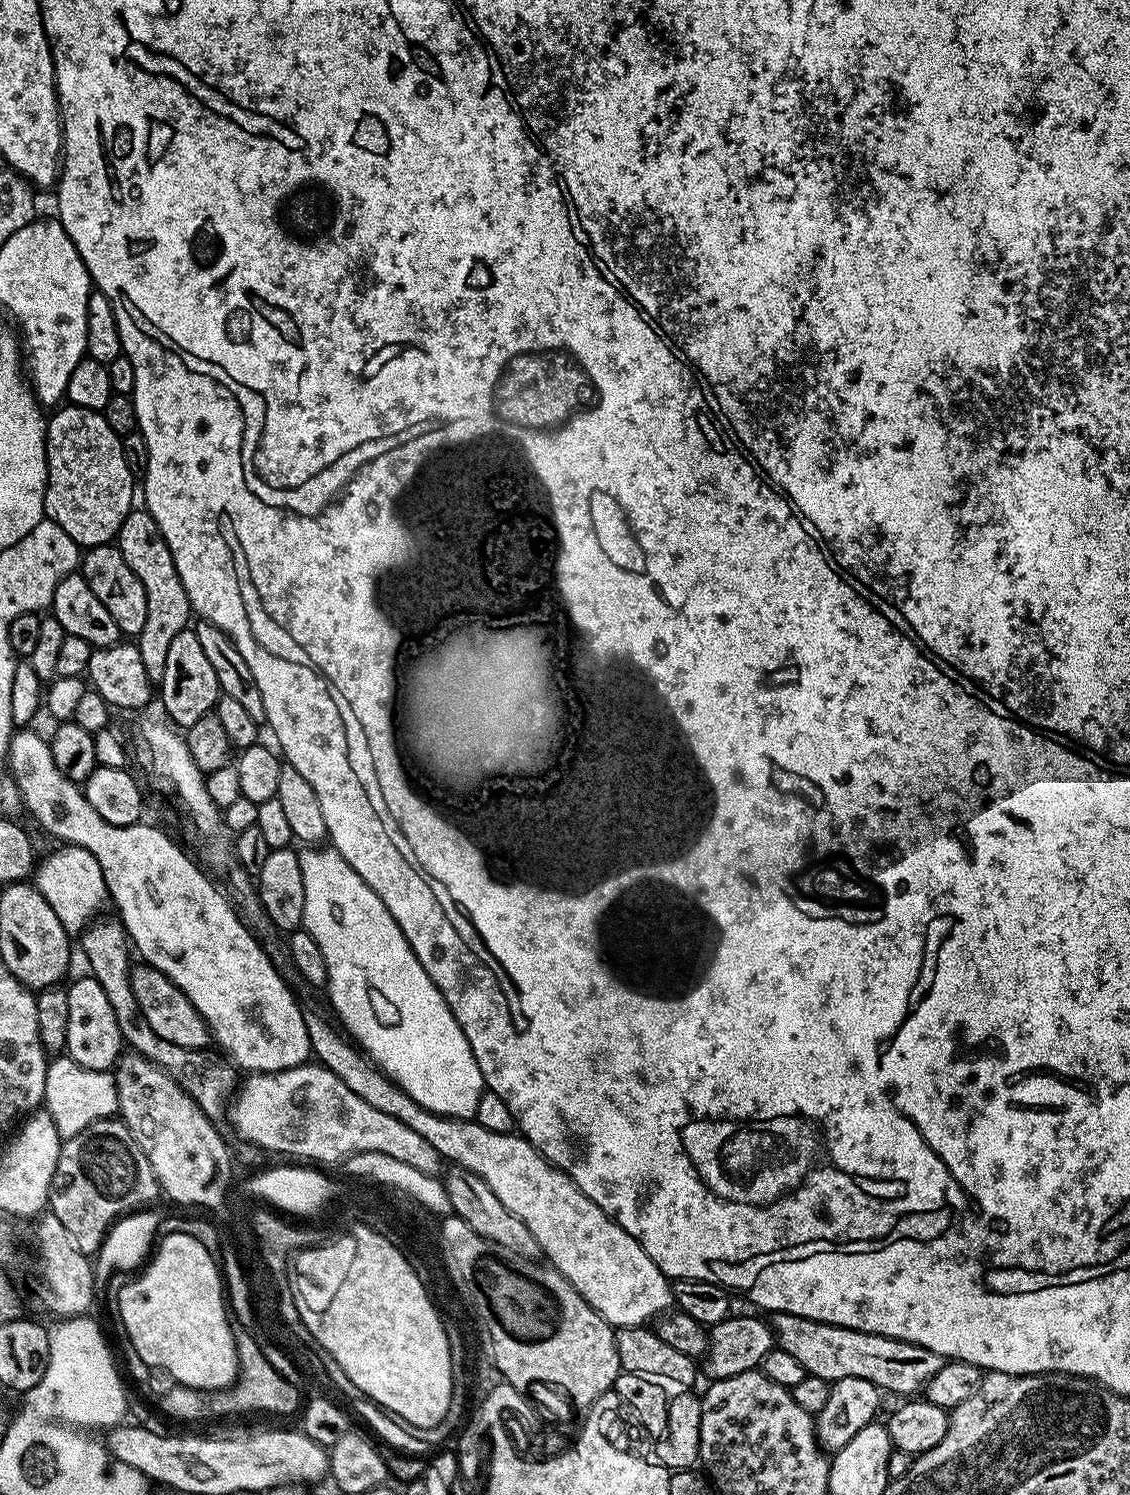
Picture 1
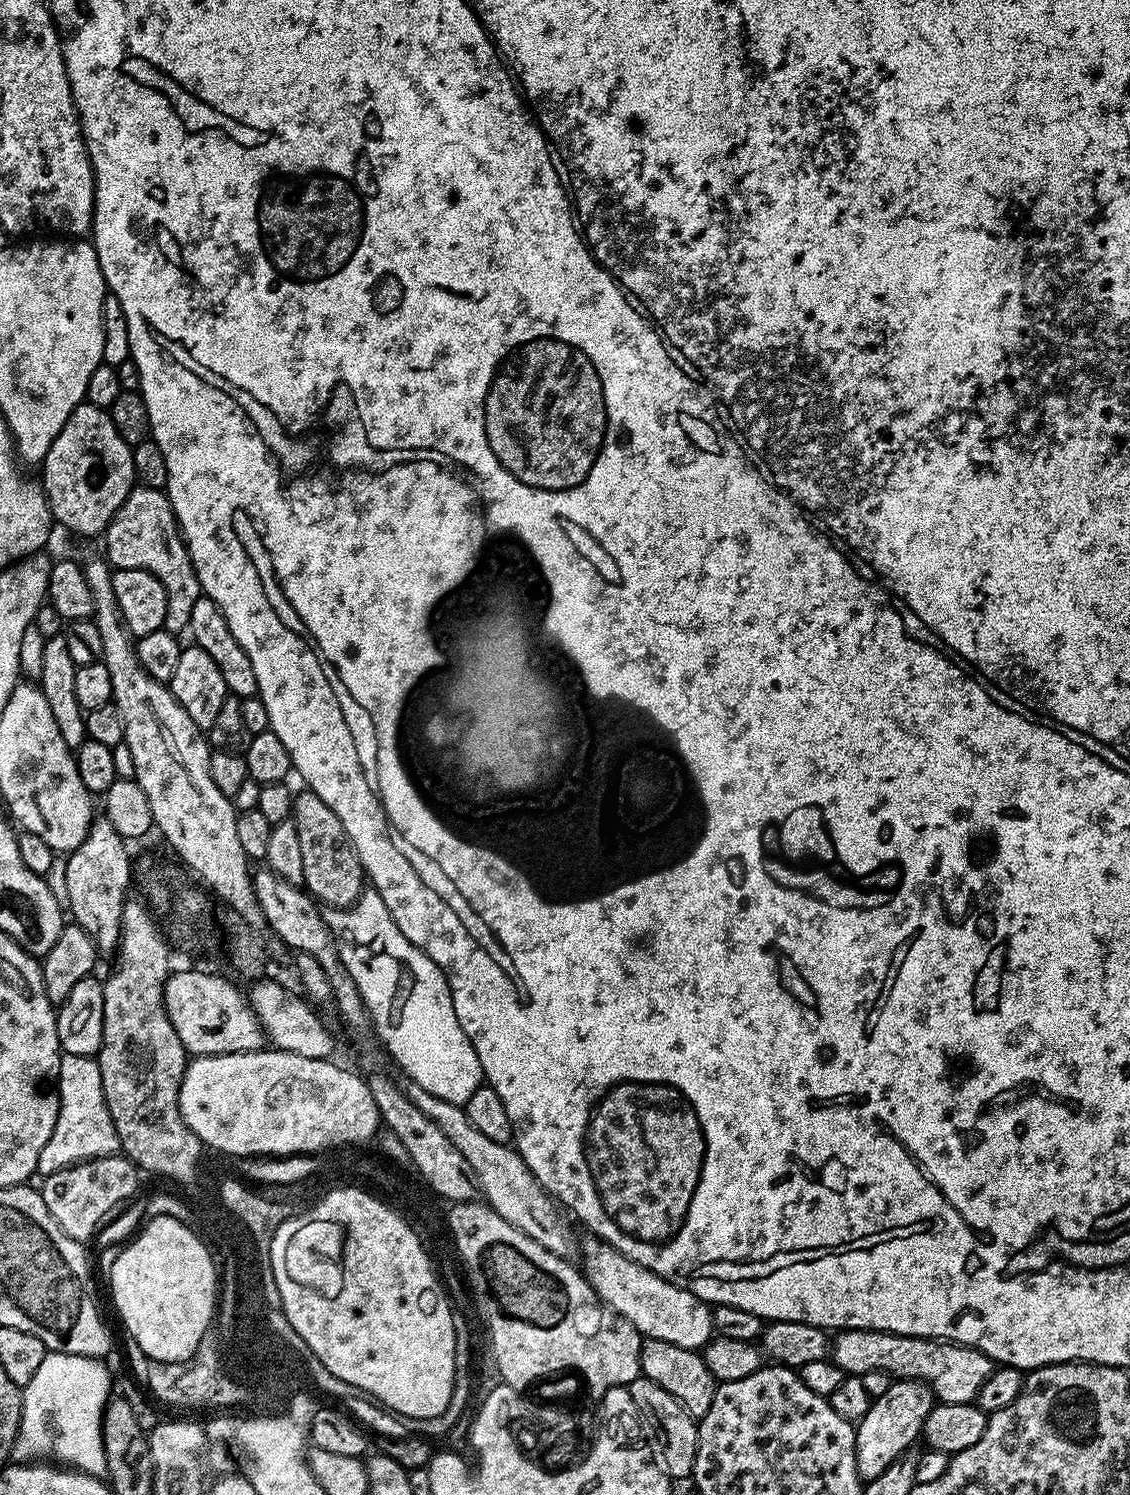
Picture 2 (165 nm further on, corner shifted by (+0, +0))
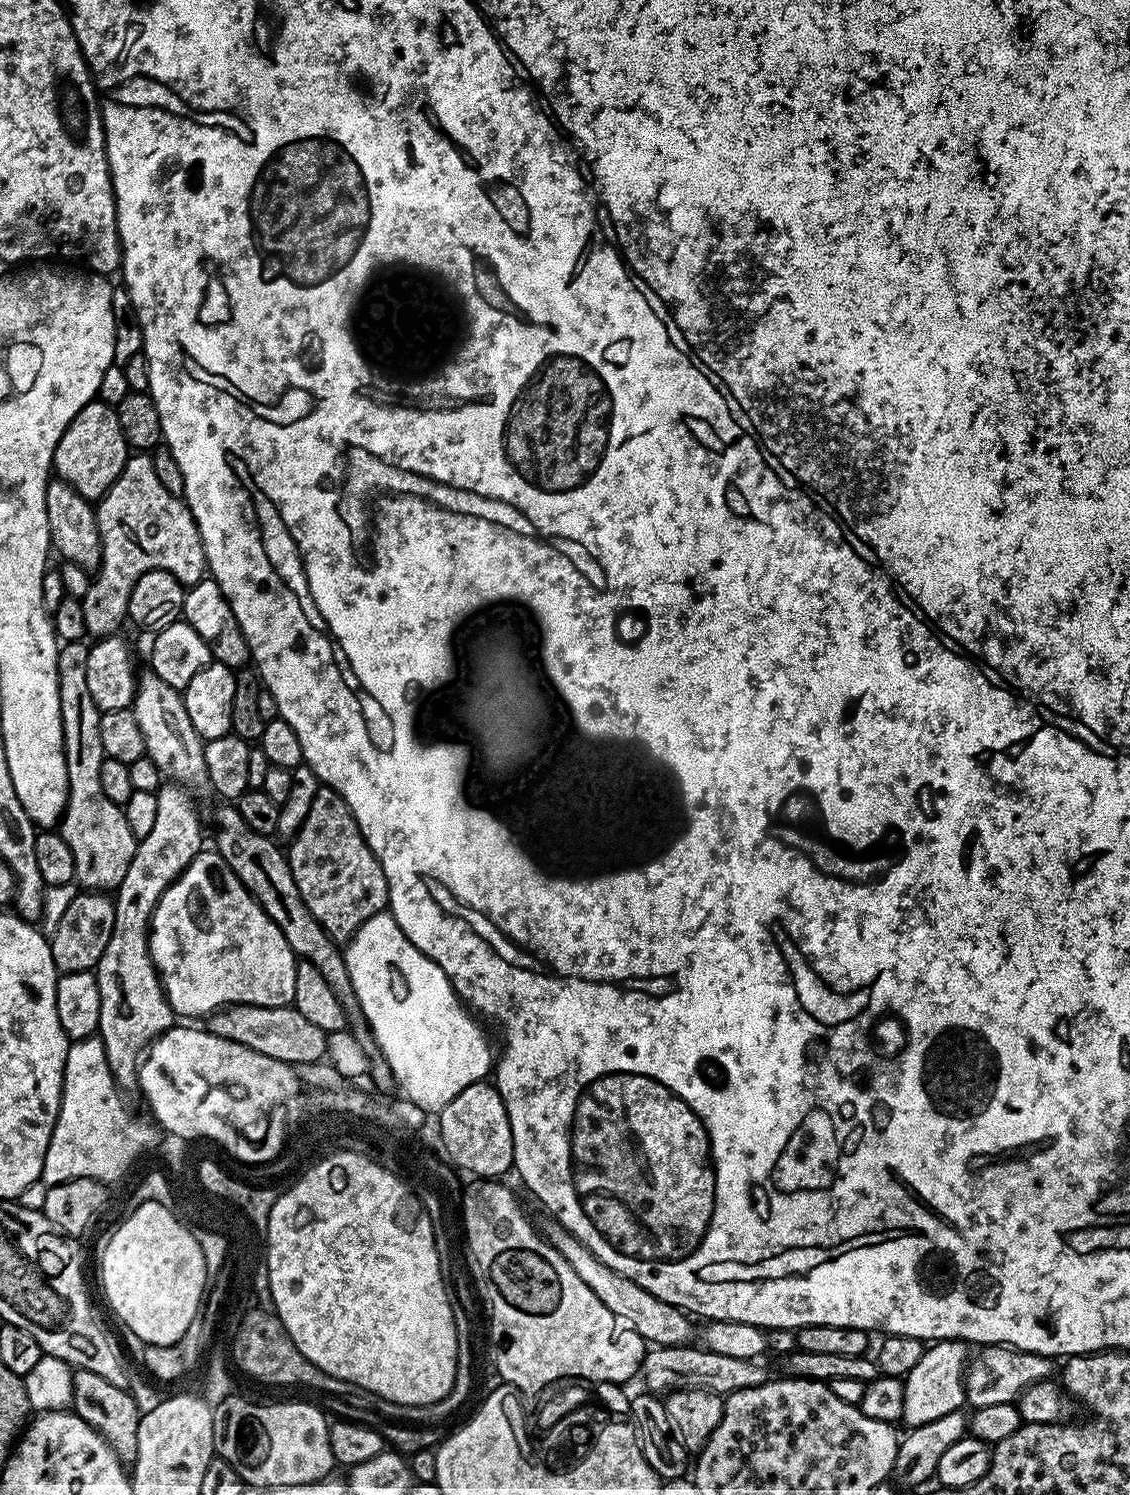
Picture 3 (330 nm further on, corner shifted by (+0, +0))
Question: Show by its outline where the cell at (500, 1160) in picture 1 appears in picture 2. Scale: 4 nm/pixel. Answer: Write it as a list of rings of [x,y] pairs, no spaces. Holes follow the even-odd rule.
[[[585,1235],[585,1240],[579,1245],[578,1252],[584,1256],[582,1271],[588,1279],[588,1285],[596,1291],[596,1295],[608,1305],[612,1311],[617,1312],[622,1318],[626,1318],[640,1331],[641,1337],[649,1340],[661,1340],[662,1342],[674,1342],[674,1346],[703,1349],[704,1345],[712,1339],[714,1327],[712,1320],[713,1309],[704,1301],[699,1300],[690,1290],[679,1288],[676,1284],[666,1282],[658,1274],[654,1274],[649,1268],[643,1268],[638,1262],[630,1262],[614,1246],[610,1246],[605,1240],[597,1240],[595,1236]]]

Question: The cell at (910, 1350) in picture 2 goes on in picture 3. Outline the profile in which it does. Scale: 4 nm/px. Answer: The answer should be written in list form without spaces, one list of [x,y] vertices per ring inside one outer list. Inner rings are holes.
[[[990,1344],[977,1352],[980,1353],[969,1359],[964,1374],[964,1395],[973,1409],[1013,1403],[1027,1388],[1053,1375],[1053,1361],[1047,1356],[1019,1352],[1017,1348],[1005,1348],[1003,1344]]]

